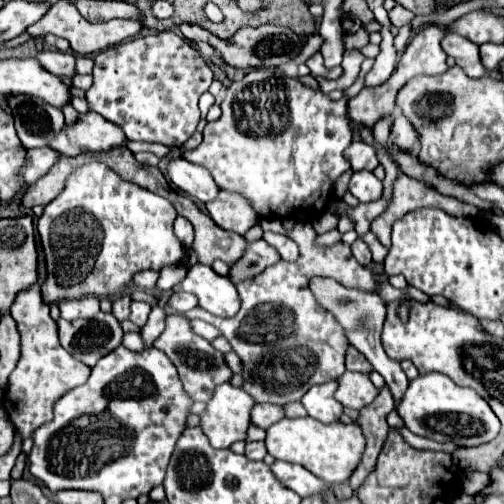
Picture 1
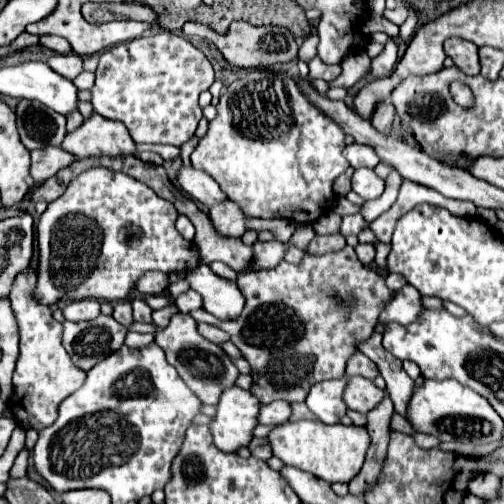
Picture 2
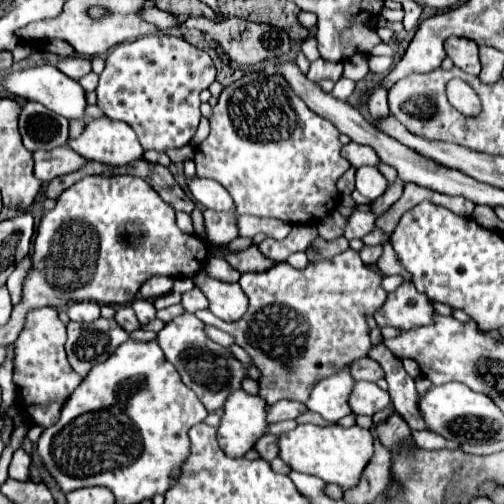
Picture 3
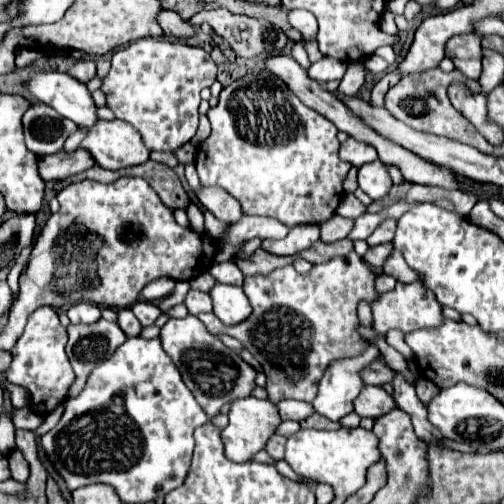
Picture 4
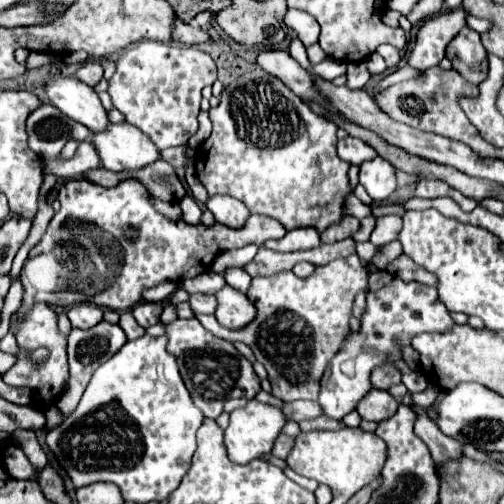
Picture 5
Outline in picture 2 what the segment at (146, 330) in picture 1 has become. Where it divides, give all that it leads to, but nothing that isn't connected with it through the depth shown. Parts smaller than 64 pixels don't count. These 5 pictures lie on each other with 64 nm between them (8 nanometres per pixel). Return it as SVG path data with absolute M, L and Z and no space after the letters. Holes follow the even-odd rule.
M166 306L166 308L154 310L154 312L152 312L152 324L154 324L158 330L162 330L162 328L166 328L166 326L168 326L168 322L170 322L172 314L176 314L176 312L178 312L178 308L176 308L176 306Z

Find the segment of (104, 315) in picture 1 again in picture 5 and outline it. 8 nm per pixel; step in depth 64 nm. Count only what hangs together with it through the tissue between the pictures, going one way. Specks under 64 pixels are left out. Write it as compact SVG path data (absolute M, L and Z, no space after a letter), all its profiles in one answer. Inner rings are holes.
M102 320L100 324L96 324L94 328L88 330L80 330L80 328L72 328L70 336L68 336L68 362L70 362L70 382L68 382L68 390L64 392L64 396L60 396L60 400L56 402L56 407L63 415L72 412L78 404L78 400L84 394L84 388L92 376L92 372L104 364L108 358L112 358L120 346L126 342L126 334L122 332L122 328L118 324L110 324L106 320Z

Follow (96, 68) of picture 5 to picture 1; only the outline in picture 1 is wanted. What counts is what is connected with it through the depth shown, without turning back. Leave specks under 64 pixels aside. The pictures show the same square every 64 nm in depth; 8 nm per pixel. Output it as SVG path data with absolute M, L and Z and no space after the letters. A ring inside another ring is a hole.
M38 52L34 56L42 68L46 68L50 74L56 74L56 76L74 76L74 62L76 62L76 56L74 54L68 54L68 52Z

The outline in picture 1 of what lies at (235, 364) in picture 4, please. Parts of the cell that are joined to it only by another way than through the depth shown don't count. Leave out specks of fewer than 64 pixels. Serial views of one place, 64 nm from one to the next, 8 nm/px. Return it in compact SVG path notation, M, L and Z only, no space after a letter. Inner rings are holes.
M182 314L166 316L166 328L164 328L164 332L158 336L158 340L154 342L154 348L162 350L162 352L172 360L172 364L178 368L182 388L184 388L184 392L186 392L194 402L204 402L204 400L208 400L210 394L212 394L212 390L214 390L218 384L224 384L224 382L230 380L230 374L232 374L232 372L228 370L222 352L214 350L214 348L210 346L210 342L204 340L202 336L196 336L196 334L190 330L188 318L184 318Z

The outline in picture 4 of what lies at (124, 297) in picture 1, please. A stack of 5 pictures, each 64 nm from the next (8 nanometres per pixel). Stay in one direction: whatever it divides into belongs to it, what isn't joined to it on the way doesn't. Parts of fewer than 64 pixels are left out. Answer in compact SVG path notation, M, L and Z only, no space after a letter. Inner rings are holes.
M130 308L118 310L118 324L126 332L126 336L138 336L140 330L142 330L140 322L136 320L136 316L134 316L134 312Z

